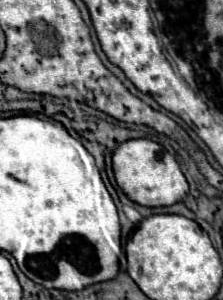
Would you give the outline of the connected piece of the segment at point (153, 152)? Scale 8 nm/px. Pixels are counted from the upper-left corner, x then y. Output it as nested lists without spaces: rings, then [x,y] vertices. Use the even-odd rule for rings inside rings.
[[[138,138],[138,140],[128,140],[120,144],[112,156],[112,168],[122,192],[140,206],[150,206],[150,208],[172,206],[176,202],[182,202],[188,194],[188,182],[176,158],[152,140]]]

